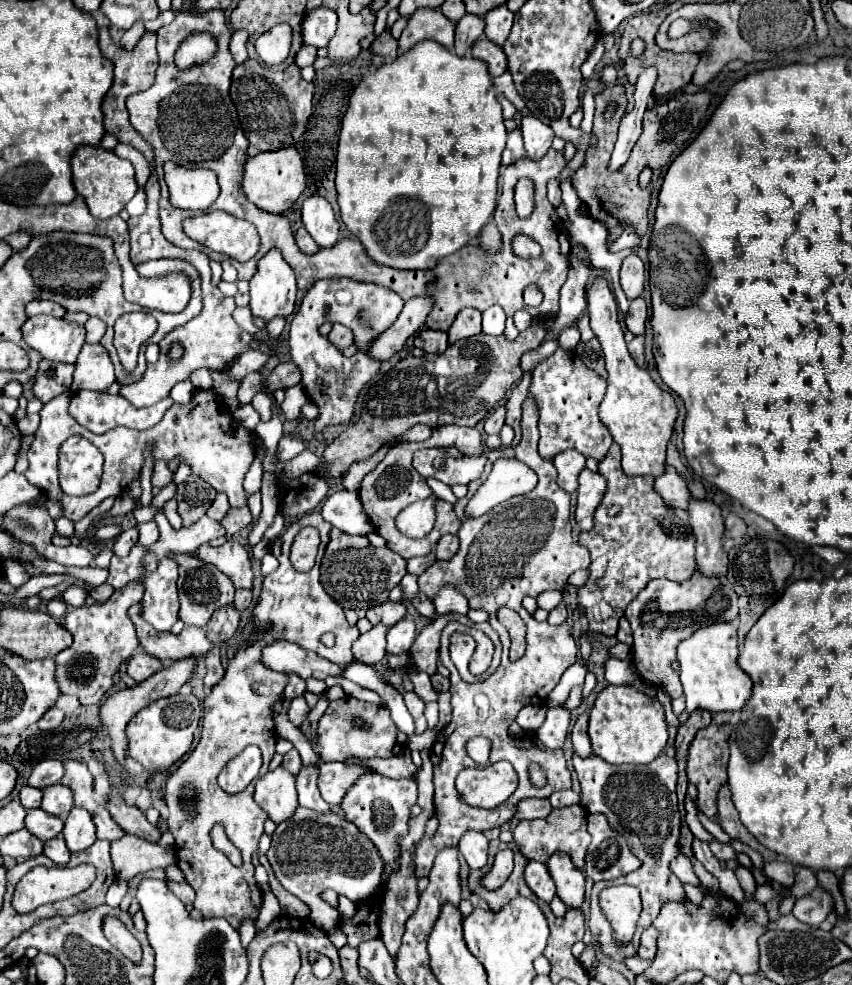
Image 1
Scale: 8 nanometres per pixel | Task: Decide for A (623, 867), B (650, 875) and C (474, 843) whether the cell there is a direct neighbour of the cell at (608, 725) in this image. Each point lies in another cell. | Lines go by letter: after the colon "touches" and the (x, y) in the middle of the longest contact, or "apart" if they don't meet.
A: apart
B: touches (624, 764)
C: apart

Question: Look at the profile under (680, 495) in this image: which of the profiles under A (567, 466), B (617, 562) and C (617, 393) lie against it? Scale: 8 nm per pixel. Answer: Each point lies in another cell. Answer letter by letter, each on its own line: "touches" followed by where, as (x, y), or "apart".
A: apart
B: touches (663, 498)
C: touches (662, 473)

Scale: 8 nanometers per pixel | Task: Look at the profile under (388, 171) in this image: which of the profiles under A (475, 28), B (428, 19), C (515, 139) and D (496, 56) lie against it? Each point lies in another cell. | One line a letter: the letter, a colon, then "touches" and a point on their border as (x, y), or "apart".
A: touches (457, 54)
B: touches (428, 39)
C: touches (503, 148)
D: touches (484, 64)

